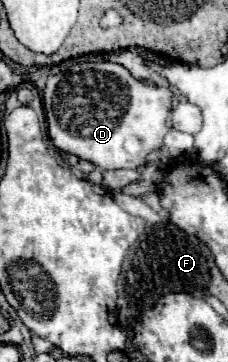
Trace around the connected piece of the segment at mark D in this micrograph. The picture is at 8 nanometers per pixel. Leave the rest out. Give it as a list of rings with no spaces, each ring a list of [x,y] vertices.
[[[80,62],[70,70],[54,74],[46,80],[42,106],[48,122],[48,134],[60,152],[74,154],[100,166],[102,170],[138,170],[144,166],[146,156],[164,144],[164,136],[170,130],[166,118],[172,110],[172,92],[164,86],[150,86],[142,80],[136,80],[124,66],[116,62]]]

